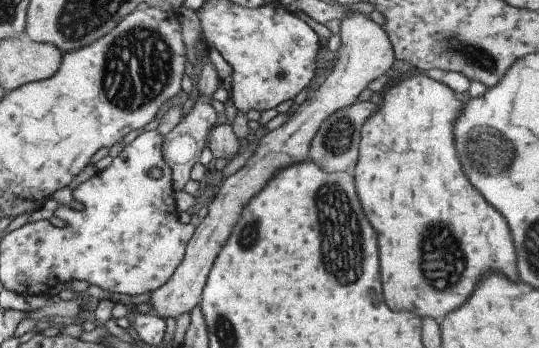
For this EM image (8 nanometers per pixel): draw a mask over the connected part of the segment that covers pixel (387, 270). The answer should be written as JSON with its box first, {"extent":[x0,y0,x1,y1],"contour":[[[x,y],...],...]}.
{"extent":[353,75,517,323],"contour":[[[415,75],[405,80],[391,81],[385,88],[384,99],[381,107],[369,118],[363,122],[360,129],[360,140],[358,141],[359,159],[353,171],[353,179],[355,179],[355,195],[361,203],[361,211],[367,217],[367,221],[371,223],[375,237],[377,237],[377,251],[379,251],[379,273],[381,273],[381,287],[383,287],[383,299],[387,301],[387,307],[391,307],[391,311],[411,311],[417,317],[431,317],[432,320],[440,323],[441,319],[463,305],[463,301],[467,301],[473,290],[478,286],[479,277],[483,273],[493,271],[517,281],[517,271],[515,271],[515,250],[511,235],[507,231],[507,225],[503,221],[503,217],[499,212],[485,203],[485,199],[481,195],[477,195],[471,185],[465,181],[461,167],[459,167],[459,159],[453,151],[453,135],[451,135],[451,123],[453,123],[456,115],[463,108],[463,105],[455,99],[452,91],[442,84],[439,79],[430,76]]]}

